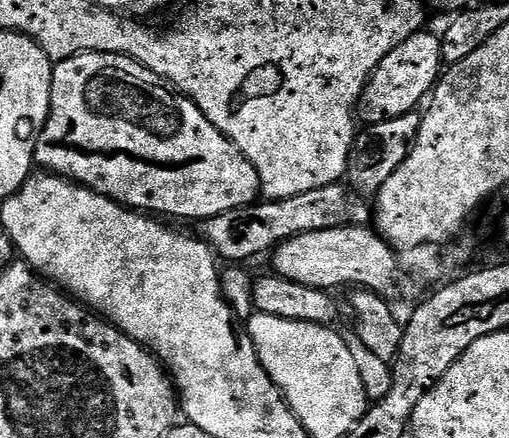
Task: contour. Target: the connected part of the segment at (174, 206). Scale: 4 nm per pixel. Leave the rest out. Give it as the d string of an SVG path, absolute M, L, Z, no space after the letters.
M82 52L68 60L58 61L52 67L51 105L45 126L39 132L38 140L35 141L35 164L43 167L40 169L48 173L62 176L63 179L81 184L85 188L91 188L97 194L107 196L116 204L132 210L142 210L147 214L162 214L164 217L184 216L187 220L195 220L194 222L202 222L217 214L225 214L225 210L254 204L261 196L257 170L253 170L249 158L245 158L245 154L241 154L241 150L237 150L237 146L229 138L225 138L225 134L221 134L221 130L217 130L213 122L209 122L206 114L189 97L172 90L157 74L153 74L136 60L130 60L128 56L118 56L112 52Z

